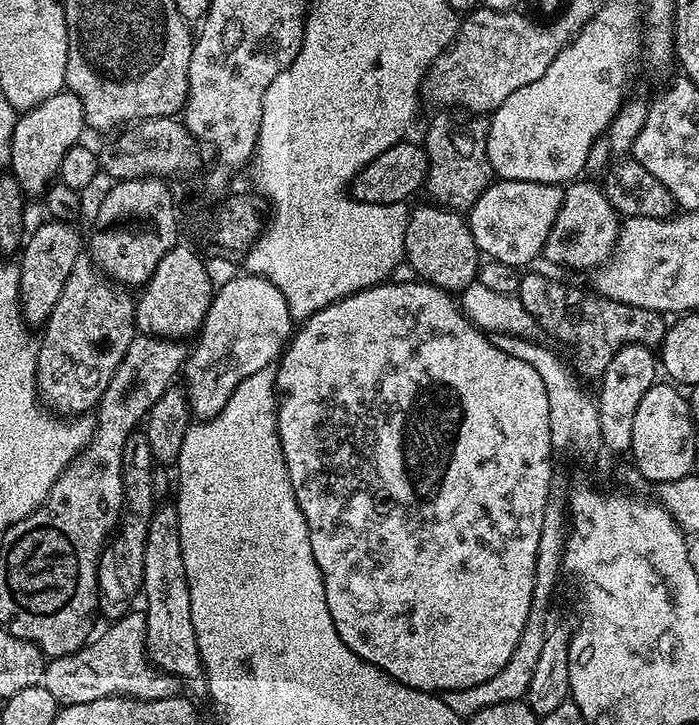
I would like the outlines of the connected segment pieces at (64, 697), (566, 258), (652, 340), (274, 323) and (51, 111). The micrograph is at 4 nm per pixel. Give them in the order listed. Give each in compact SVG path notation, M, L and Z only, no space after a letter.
M130 610L122 619L115 620L106 627L108 628L104 634L98 634L78 651L47 661L42 686L54 695L57 705L81 705L114 695L144 701L160 701L162 698L183 693L183 685L176 676L159 672L146 659L145 640L148 627L142 610Z
M587 178L577 179L564 188L564 201L562 210L558 210L558 218L554 218L554 226L544 243L543 259L557 264L560 268L589 268L595 270L601 264L608 263L612 258L612 252L616 249L616 239L620 233L622 220L611 202L607 200L605 189L599 183Z
M525 271L520 278L518 295L522 306L540 324L541 333L553 336L560 344L572 344L580 363L581 377L600 378L612 356L628 344L644 344L655 349L668 332L665 317L654 310L614 302L599 294L584 296L580 288L567 288L560 280L551 280L540 272Z
M239 274L233 280L215 289L212 305L200 328L196 348L188 353L188 361L182 369L182 380L188 394L188 407L192 409L193 417L200 420L213 420L230 402L230 394L250 374L258 374L258 370L269 367L283 353L290 337L294 332L294 321L286 306L286 298L282 298L282 290L274 286L265 276Z
M67 90L54 94L54 98L46 98L46 102L34 106L28 112L19 113L8 155L10 175L29 197L43 197L49 184L59 177L66 150L81 143L83 136L80 135L83 132L86 132L84 107L79 98Z

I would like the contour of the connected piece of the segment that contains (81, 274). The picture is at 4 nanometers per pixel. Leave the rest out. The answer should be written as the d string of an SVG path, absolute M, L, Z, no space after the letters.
M81 254L78 262L74 262L74 270L70 270L70 278L66 278L66 286L62 289L62 294L58 298L58 306L54 306L54 310L50 314L48 323L43 325L44 341L41 339L38 344L38 367L36 370L36 378L38 381L38 392L42 397L43 403L47 405L53 413L61 414L65 417L79 416L88 414L99 405L102 394L110 386L110 378L114 378L114 370L118 370L118 366L122 362L122 358L126 358L126 350L130 350L130 342L138 334L136 327L136 300L133 293L127 287L121 286L108 279L96 263L92 261L91 255Z

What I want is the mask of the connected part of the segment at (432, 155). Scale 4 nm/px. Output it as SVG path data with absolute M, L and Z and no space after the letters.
M444 114L448 116L436 116L432 120L432 125L428 128L428 137L425 140L422 140L422 145L425 151L428 154L428 176L426 183L426 192L429 192L431 199L435 201L435 203L439 204L441 208L450 208L453 210L471 210L474 206L474 202L478 202L478 198L483 194L484 191L488 189L488 185L493 183L494 173L492 167L490 166L490 162L488 161L488 138L487 135L480 134L480 136L476 136L476 128L471 124L468 120L455 120L452 117L452 114Z

